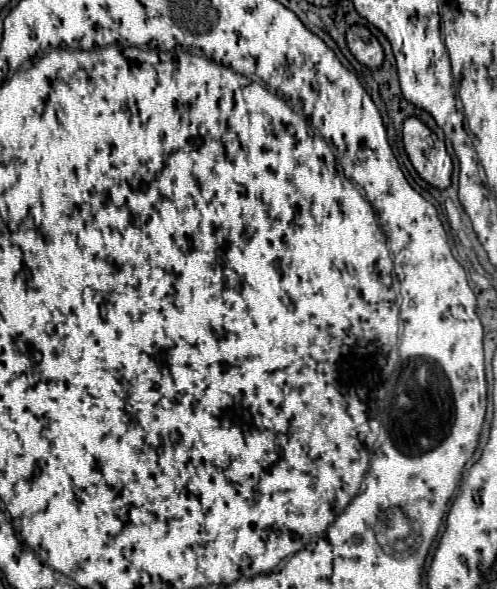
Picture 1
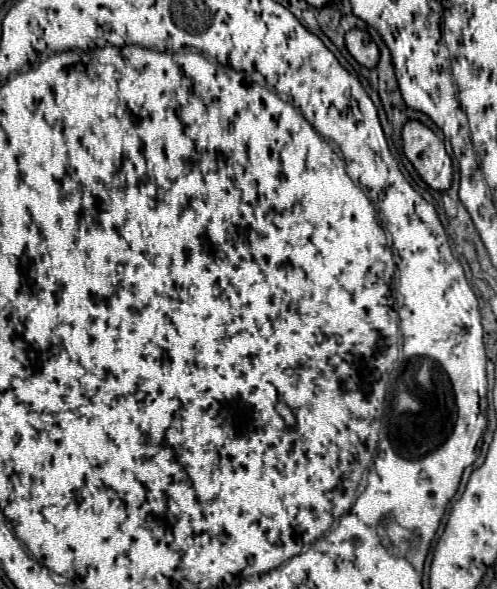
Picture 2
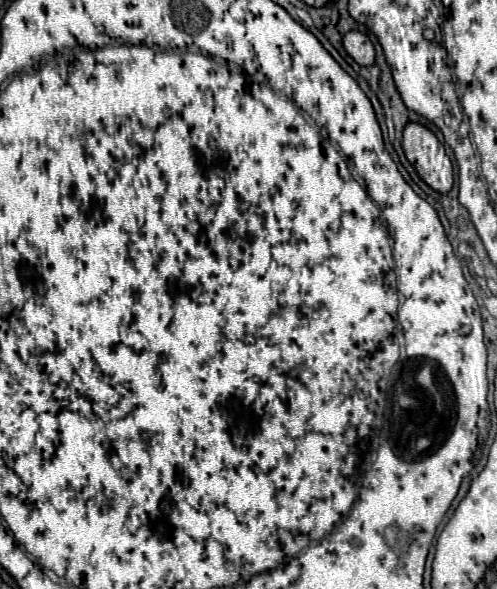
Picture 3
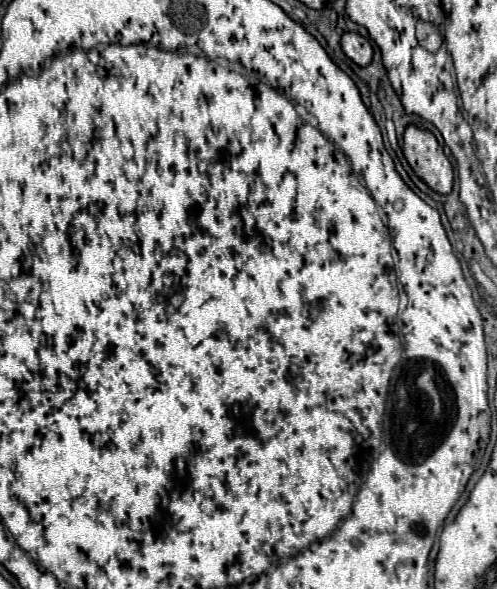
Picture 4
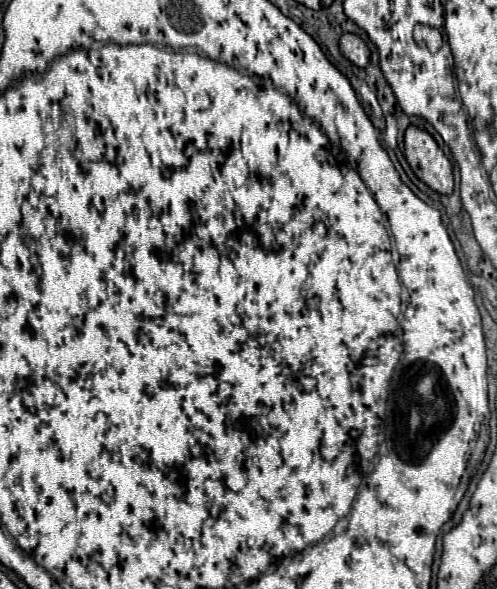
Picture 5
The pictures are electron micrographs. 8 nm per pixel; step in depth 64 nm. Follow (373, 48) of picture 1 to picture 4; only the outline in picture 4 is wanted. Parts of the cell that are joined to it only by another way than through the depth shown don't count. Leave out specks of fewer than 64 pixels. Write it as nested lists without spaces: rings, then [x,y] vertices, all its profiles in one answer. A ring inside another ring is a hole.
[[[346,32],[342,36],[342,50],[344,54],[354,60],[358,66],[368,66],[372,62],[372,46],[366,38],[362,38],[356,32]]]

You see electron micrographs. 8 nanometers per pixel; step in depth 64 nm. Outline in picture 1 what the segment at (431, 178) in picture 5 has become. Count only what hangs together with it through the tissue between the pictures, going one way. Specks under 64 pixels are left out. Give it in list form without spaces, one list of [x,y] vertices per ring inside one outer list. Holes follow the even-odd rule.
[[[408,118],[404,122],[404,150],[420,174],[422,180],[432,184],[434,188],[448,188],[452,178],[452,160],[446,152],[446,146],[428,126],[424,126],[418,118]]]

